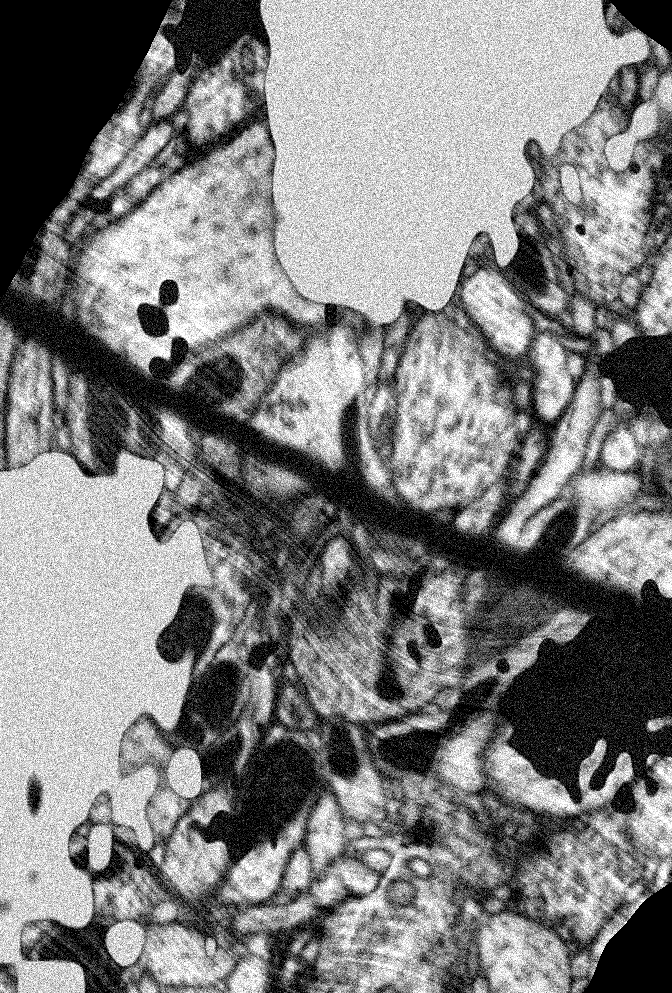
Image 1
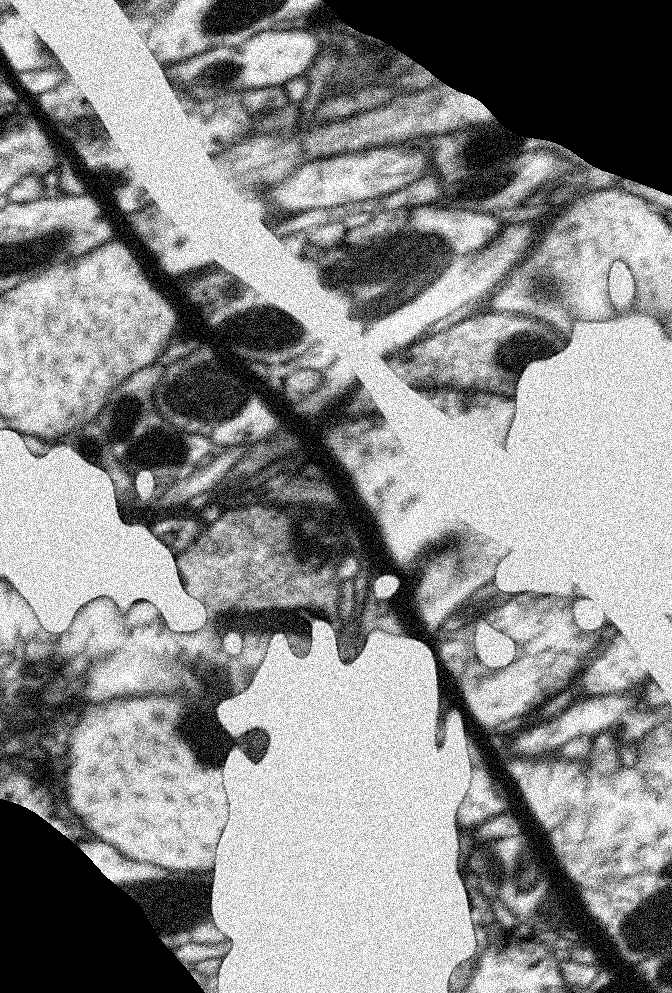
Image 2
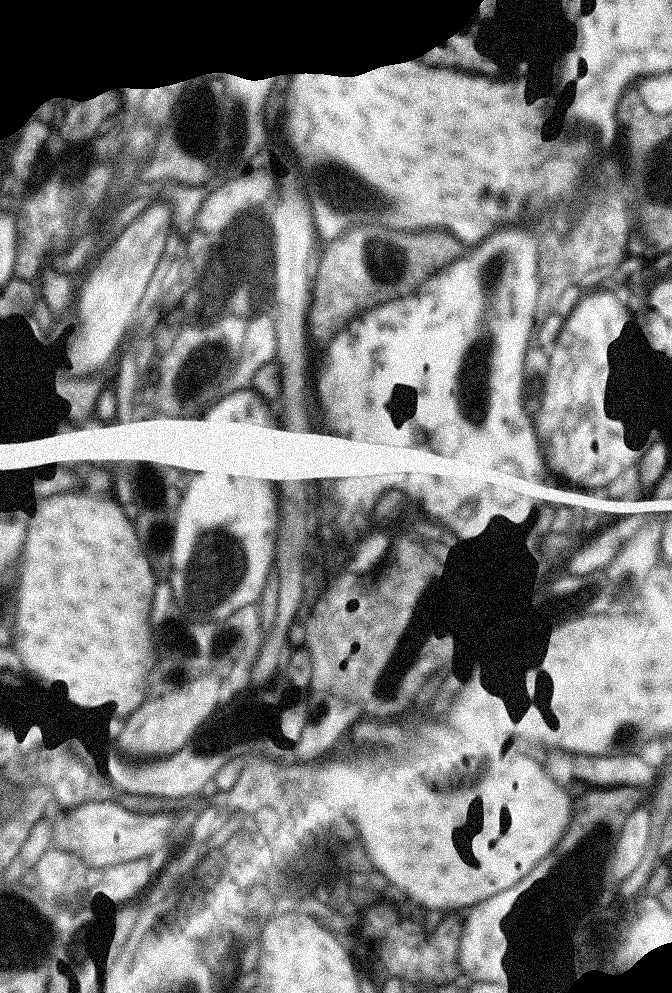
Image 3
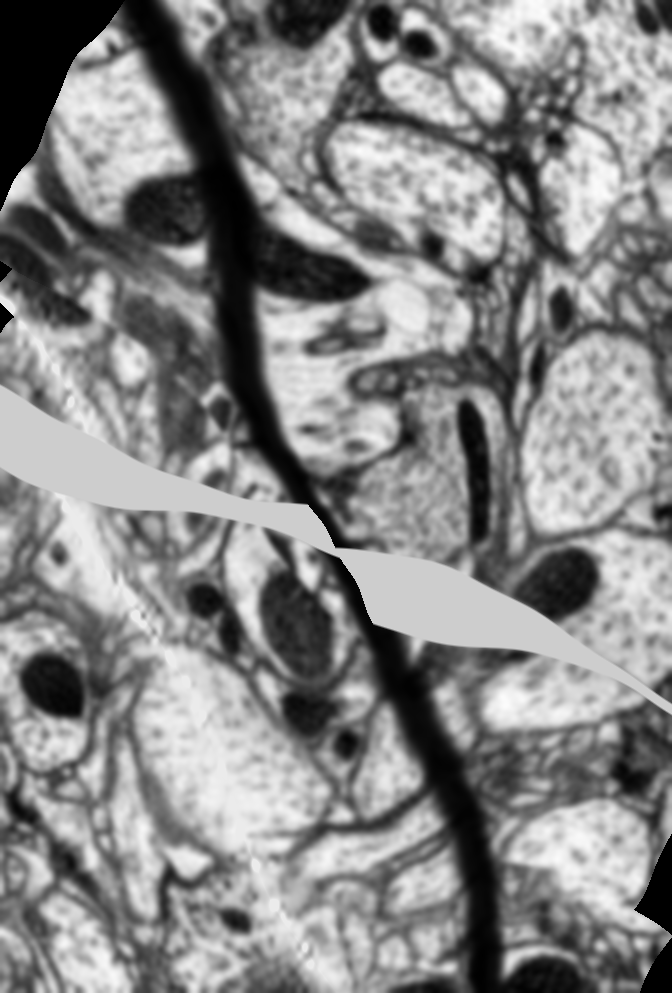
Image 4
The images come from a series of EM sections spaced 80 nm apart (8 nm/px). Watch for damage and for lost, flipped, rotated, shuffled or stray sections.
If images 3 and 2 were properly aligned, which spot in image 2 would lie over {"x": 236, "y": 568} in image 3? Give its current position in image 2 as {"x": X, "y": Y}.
{"x": 225, "y": 405}

